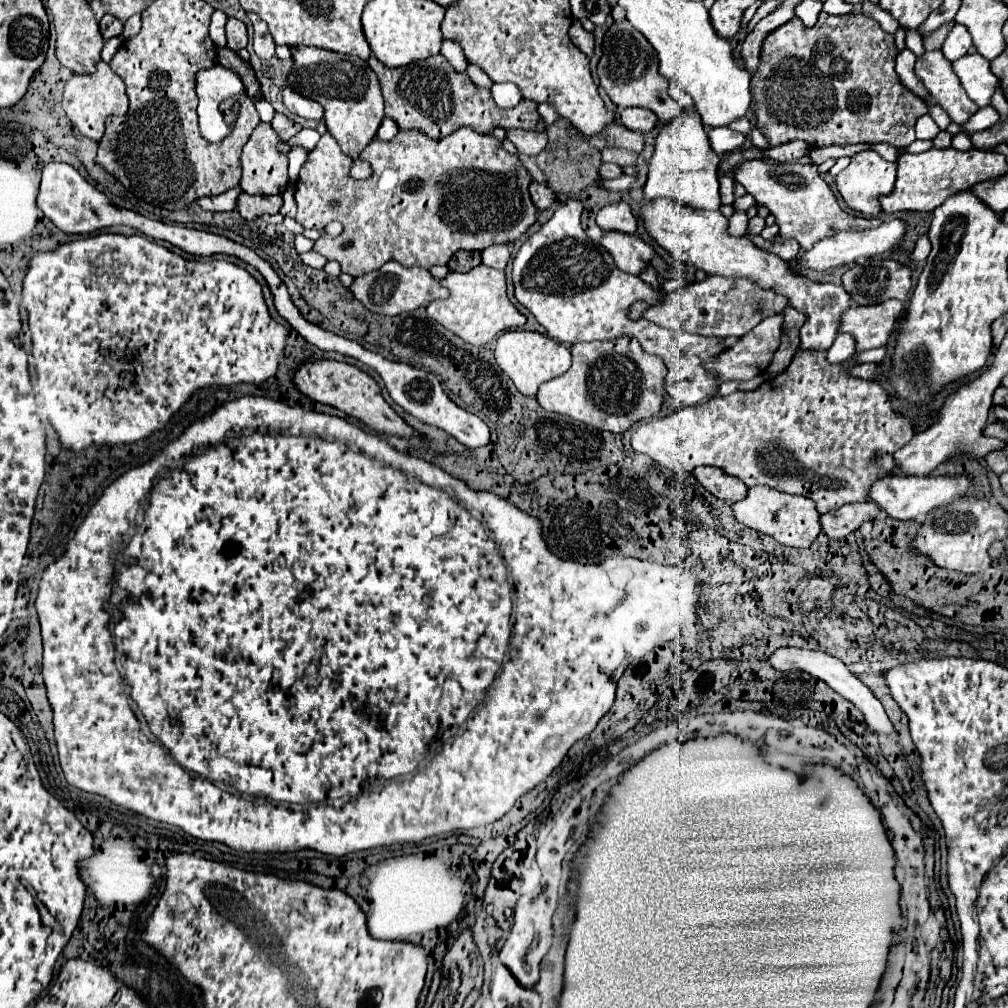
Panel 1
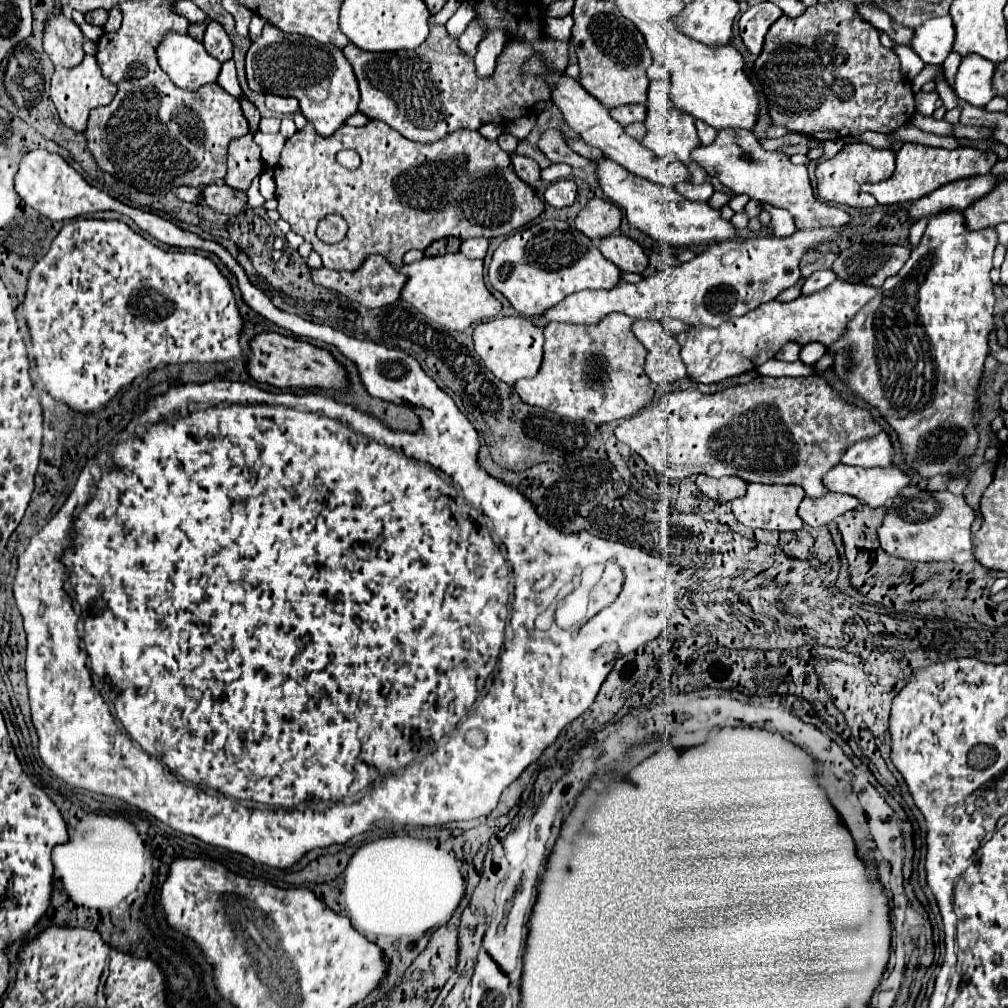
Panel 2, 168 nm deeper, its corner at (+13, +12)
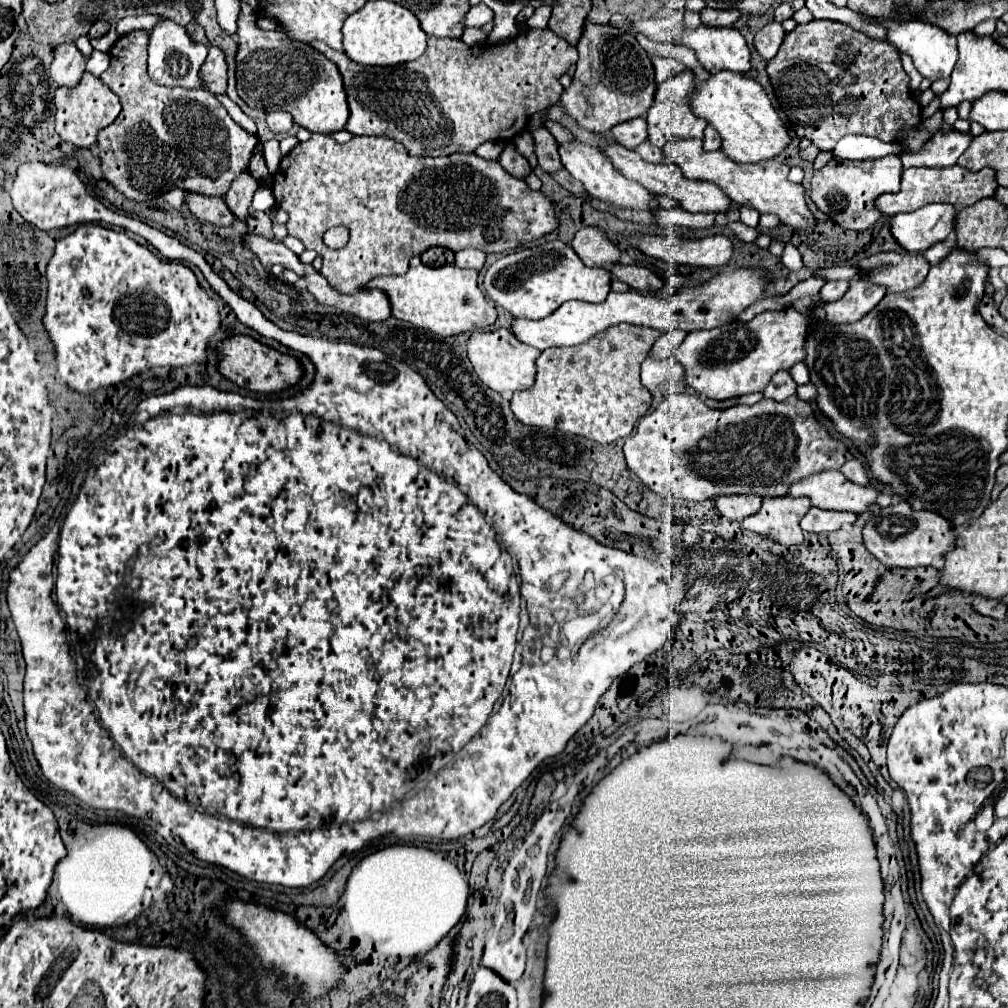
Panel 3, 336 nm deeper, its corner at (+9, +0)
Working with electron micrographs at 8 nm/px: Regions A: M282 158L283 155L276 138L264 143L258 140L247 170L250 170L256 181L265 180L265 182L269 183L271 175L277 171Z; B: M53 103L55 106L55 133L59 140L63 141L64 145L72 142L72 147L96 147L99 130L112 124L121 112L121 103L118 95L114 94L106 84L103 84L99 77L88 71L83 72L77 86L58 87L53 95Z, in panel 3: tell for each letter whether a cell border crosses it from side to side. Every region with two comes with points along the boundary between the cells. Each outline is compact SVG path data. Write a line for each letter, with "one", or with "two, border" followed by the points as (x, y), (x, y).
A: two, border (263, 143), (262, 154), (270, 175)
B: one

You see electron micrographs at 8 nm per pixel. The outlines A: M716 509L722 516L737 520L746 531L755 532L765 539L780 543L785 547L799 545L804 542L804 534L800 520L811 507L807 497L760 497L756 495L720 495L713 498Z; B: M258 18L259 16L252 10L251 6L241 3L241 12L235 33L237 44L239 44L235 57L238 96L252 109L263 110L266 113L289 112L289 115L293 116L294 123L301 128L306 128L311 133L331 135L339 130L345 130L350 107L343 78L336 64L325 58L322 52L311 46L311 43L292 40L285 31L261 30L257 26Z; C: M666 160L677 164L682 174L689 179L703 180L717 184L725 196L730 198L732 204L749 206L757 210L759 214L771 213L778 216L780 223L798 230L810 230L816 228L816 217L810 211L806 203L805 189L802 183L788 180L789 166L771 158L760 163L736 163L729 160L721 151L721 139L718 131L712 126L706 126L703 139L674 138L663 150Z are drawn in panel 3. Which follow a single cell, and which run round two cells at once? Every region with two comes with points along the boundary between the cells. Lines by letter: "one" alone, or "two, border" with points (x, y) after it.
A: two, border (763, 497), (758, 510), (746, 515), (739, 521)
B: one
C: two, border (703, 139), (702, 146), (706, 151), (720, 150)

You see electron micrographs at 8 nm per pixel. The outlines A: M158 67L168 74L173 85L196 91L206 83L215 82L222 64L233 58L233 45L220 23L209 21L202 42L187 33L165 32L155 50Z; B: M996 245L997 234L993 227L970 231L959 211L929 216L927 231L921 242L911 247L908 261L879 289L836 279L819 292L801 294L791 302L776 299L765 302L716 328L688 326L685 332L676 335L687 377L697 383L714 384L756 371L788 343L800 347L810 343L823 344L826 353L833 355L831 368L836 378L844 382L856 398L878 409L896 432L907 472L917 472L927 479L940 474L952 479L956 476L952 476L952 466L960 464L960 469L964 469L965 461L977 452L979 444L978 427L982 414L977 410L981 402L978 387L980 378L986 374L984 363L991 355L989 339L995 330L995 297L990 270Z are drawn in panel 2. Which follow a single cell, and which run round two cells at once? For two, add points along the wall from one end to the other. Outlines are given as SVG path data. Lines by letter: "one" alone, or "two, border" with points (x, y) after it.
A: two, border (202, 42), (207, 53), (221, 64)
B: two, border (877, 289), (875, 294), (847, 322), (843, 334), (826, 346)

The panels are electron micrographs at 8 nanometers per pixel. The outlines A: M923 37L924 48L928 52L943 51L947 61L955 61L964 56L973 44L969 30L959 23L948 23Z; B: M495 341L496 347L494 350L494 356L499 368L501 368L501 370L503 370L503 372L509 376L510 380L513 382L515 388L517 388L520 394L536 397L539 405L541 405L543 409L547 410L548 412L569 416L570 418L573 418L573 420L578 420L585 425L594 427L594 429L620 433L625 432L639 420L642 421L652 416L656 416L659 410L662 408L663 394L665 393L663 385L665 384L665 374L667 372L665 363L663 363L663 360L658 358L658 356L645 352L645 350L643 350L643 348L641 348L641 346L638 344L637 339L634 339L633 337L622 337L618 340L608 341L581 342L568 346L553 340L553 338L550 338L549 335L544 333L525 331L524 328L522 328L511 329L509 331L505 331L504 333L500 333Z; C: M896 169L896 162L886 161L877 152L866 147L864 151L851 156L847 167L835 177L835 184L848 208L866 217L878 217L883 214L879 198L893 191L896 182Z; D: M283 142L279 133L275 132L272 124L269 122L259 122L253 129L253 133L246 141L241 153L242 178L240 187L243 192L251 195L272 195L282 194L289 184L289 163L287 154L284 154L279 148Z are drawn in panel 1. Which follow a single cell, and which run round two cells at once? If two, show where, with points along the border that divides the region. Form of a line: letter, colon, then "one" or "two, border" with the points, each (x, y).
A: two, border (954, 23), (941, 44), (941, 48)
B: two, border (569, 346), (571, 354), (570, 365), (560, 375), (545, 381), (538, 388), (536, 396)
C: one
D: one

